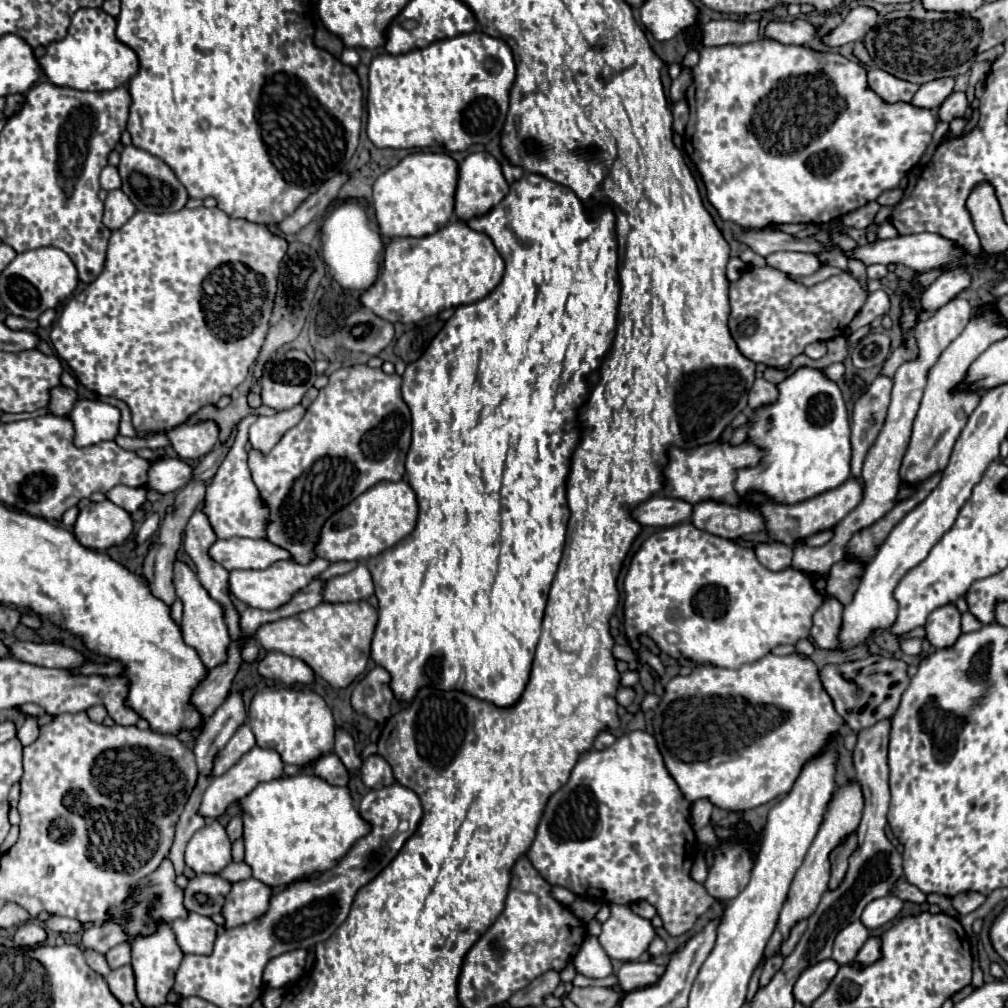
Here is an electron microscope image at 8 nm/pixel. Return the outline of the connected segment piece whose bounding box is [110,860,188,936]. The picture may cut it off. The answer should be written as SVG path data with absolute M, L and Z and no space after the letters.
M164 860L160 864L160 868L156 872L152 872L150 876L146 876L144 880L138 882L138 886L134 888L132 896L116 910L112 910L112 918L110 920L120 920L122 918L122 912L124 910L130 910L132 912L132 920L126 922L126 930L130 936L136 936L136 934L152 934L156 930L156 922L158 920L164 920L164 922L172 922L176 918L186 918L186 908L182 904L182 890L176 888L174 884L174 868L172 868L172 862L170 860Z

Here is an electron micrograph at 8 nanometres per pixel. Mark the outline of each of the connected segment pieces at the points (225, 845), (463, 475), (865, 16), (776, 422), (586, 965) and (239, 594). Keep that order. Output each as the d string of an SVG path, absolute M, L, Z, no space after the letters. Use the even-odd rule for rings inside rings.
M214 820L190 838L186 846L186 866L190 866L196 874L216 874L232 862L230 848L232 844L224 826Z
M526 172L518 182L510 184L508 196L494 206L484 216L476 216L466 220L472 230L484 232L492 238L494 246L502 254L506 262L506 272L502 282L480 302L458 306L454 316L444 324L444 328L430 342L428 350L420 360L406 366L402 374L402 396L412 412L412 446L406 456L406 474L408 484L414 488L420 514L418 524L410 536L398 542L394 548L370 558L366 562L378 598L378 626L372 638L370 658L376 666L386 668L390 674L390 690L398 702L410 702L418 694L418 688L438 688L438 690L458 690L466 692L478 700L490 702L498 708L514 706L528 680L530 668L534 660L534 650L540 640L540 628L544 618L544 608L550 592L550 582L556 574L558 562L564 550L566 524L570 518L570 510L566 504L566 478L570 472L570 456L574 446L578 444L578 424L576 414L578 408L588 398L588 388L584 382L586 372L592 372L600 366L604 354L608 352L616 324L618 324L618 300L620 300L620 284L618 284L618 254L616 254L616 228L614 228L614 212L606 206L596 206L592 214L586 212L584 204L578 196L540 174Z
M856 6L848 12L848 16L844 18L844 22L840 26L836 26L834 30L830 30L828 34L822 36L822 42L826 46L844 46L848 42L858 42L864 38L864 34L876 24L876 10L868 8L868 6Z
M800 368L800 370L796 370L790 378L786 378L784 382L780 382L780 384L778 384L778 390L780 390L780 398L778 398L776 404L764 406L764 408L756 410L756 412L750 416L750 418L754 420L754 424L752 424L752 428L750 428L750 432L748 432L748 440L754 442L756 446L760 446L766 454L764 454L764 458L760 460L758 466L754 466L754 468L746 468L746 470L740 470L740 472L738 472L738 478L736 478L736 482L734 482L734 488L736 488L736 492L738 492L740 496L746 496L748 492L756 490L756 492L766 494L768 498L772 498L772 500L778 502L778 504L796 504L796 502L802 502L802 500L814 498L814 496L818 496L818 494L822 494L822 492L826 492L826 490L838 488L838 486L842 486L842 484L850 478L850 454L852 454L852 448L850 448L850 424L848 424L848 412L846 412L846 406L844 406L844 400L842 400L842 394L840 394L838 386L836 386L832 380L828 380L820 370ZM810 406L814 406L814 408L820 410L820 416L822 416L820 420L814 422L814 418L810 418Z
M588 936L584 940L582 948L574 956L574 968L588 978L606 978L612 974L612 962L606 952L602 952L596 936Z
M316 558L308 566L296 564L292 560L280 560L280 562L274 562L272 566L268 566L264 570L232 570L228 586L230 586L230 592L238 600L246 602L248 606L260 608L260 610L274 610L274 608L280 608L282 604L286 604L294 592L298 592L306 584L310 584L328 566L330 566L330 562L322 560L322 558Z

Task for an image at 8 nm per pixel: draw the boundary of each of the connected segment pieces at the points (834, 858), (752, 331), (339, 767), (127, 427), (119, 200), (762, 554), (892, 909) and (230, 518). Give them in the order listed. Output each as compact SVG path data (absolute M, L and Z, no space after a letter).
M856 834L848 836L844 844L840 844L838 848L832 850L830 854L830 862L832 862L832 878L830 878L830 886L828 888L836 888L844 874L846 874L846 868L848 868L848 856L854 852L856 848Z
M750 268L746 270L740 280L730 284L730 332L732 338L736 340L740 352L750 358L752 362L762 362L766 366L786 366L792 358L800 356L808 344L822 342L822 340L832 340L842 334L846 334L848 324L852 318L860 312L862 304L866 302L868 292L864 286L850 274L842 272L838 276L830 276L824 282L818 282L814 286L804 286L802 282L792 280L788 274L778 272L778 268Z
M336 754L322 756L314 766L314 774L332 786L346 786L350 780L348 770L344 768L344 764L340 762L340 758Z
M98 396L98 400L108 402L108 404L112 404L112 406L116 406L116 408L120 410L120 414L122 414L122 420L120 420L120 434L122 434L122 436L134 436L134 434L136 434L132 422L130 422L130 410L128 410L128 406L126 406L122 400L108 398L108 396Z
M122 190L108 192L108 198L104 200L104 224L110 230L122 228L122 224L126 224L134 212L136 212L134 204Z
M766 542L766 544L756 544L754 548L756 558L772 572L782 572L790 568L792 562L792 548L782 544L782 542Z
M884 896L870 902L862 914L862 924L868 930L878 930L890 922L894 922L902 910L904 902L898 896Z
M250 414L246 420L238 424L238 436L234 440L234 446L230 448L228 456L220 464L216 476L208 484L206 490L206 516L216 532L218 538L234 538L234 536L244 536L244 538L264 538L266 536L266 518L268 510L262 506L258 490L250 478L250 470L246 464L246 448L244 444L248 442L248 428L258 416Z

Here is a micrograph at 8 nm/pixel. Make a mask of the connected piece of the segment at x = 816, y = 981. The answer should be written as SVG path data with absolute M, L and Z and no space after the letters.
M832 958L806 968L794 986L794 998L798 1002L802 1002L804 1006L810 1006L826 990L826 984L830 984L830 980L836 976L838 968L840 968L838 962Z

